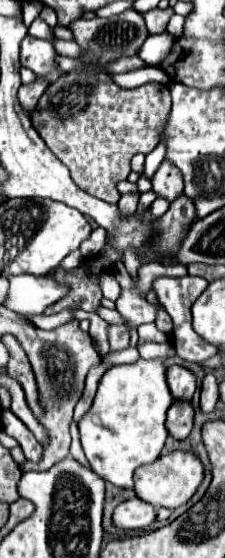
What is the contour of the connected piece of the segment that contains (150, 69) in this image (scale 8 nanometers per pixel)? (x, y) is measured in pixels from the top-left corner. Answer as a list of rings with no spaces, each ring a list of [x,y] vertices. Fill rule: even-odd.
[[[147,66],[147,68],[137,68],[137,70],[129,70],[123,74],[111,74],[113,82],[123,88],[123,90],[135,90],[139,86],[145,86],[149,82],[157,82],[157,84],[171,84],[171,78],[167,78],[167,74],[163,74],[163,70],[157,70],[155,66]]]

